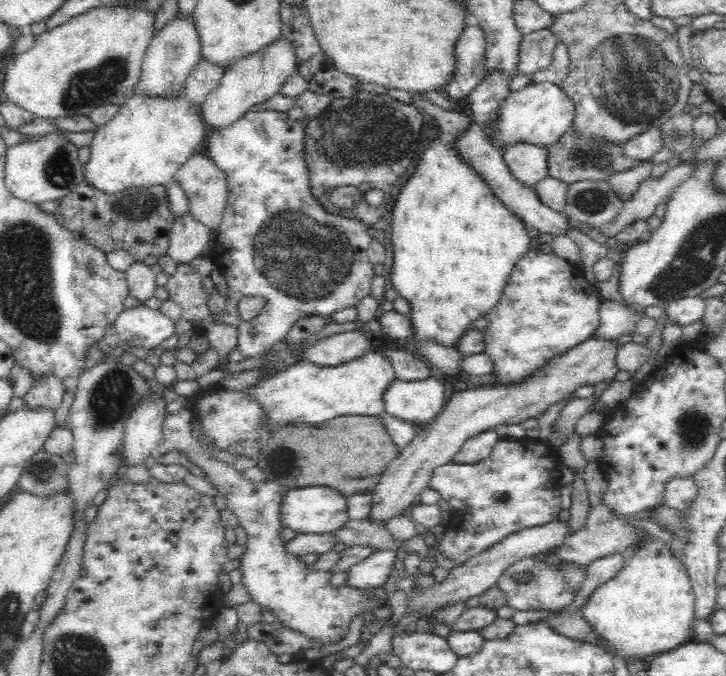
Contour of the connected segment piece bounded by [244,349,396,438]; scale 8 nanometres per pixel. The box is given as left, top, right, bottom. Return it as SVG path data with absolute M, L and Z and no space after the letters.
M370 349L357 359L336 366L297 361L252 384L244 393L260 403L264 411L262 429L267 438L270 438L282 427L294 423L314 425L330 418L348 415L381 416L384 413L382 394L392 380L396 380L396 375L390 359Z

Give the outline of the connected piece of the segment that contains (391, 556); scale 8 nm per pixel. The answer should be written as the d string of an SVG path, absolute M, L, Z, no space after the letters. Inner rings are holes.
M375 550L370 557L358 562L347 571L344 587L365 591L382 587L394 568L396 553L392 550Z

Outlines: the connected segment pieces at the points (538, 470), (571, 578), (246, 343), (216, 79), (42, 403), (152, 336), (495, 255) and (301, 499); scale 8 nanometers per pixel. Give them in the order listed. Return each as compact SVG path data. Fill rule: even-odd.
M528 437L520 440L502 438L494 445L490 456L468 466L452 460L448 464L436 467L429 488L438 490L441 498L452 506L452 513L446 519L447 528L436 542L440 553L456 561L458 565L463 565L466 560L482 554L522 528L536 527L556 520L561 505L558 484L553 476L554 468L556 457L552 445Z
M529 558L512 564L500 576L497 585L504 592L506 605L512 607L514 611L560 612L574 606L586 576L588 576L588 566L572 565L562 561L560 567L552 567L546 562L533 561Z
M264 110L264 112L248 112L240 120L232 124L230 128L220 128L213 131L208 138L208 147L204 151L216 166L226 175L228 180L228 202L225 208L222 222L218 227L214 242L212 243L212 253L209 255L211 266L219 270L226 279L229 293L227 294L227 305L225 311L216 317L218 321L234 326L238 330L237 347L246 358L260 358L266 354L275 344L283 340L290 331L294 322L307 316L330 317L334 312L351 306L356 306L365 296L369 295L370 284L374 278L373 262L369 259L368 247L372 242L372 237L368 235L368 227L360 219L340 216L331 212L326 212L324 207L318 203L318 200L311 194L309 188L308 171L306 171L306 162L304 162L304 131L301 121L290 120L287 112L276 112L276 110ZM244 296L261 296L266 301L265 306L257 316L249 321L242 319L237 313L237 303Z
M201 59L192 68L186 80L183 89L185 98L194 108L198 109L206 100L208 94L218 88L224 74L225 68Z
M50 375L37 380L28 394L23 396L24 406L30 409L50 409L54 413L62 404L64 393L61 380Z
M146 305L124 309L115 320L119 342L152 349L172 336L175 325L158 309Z
M445 134L434 138L434 141L430 143L430 146L426 148L423 154L421 154L420 162L416 166L415 172L408 178L408 182L402 186L400 194L398 194L398 200L392 209L392 251L393 251L393 265L390 272L389 282L398 291L398 295L405 298L410 306L408 318L413 327L413 334L410 339L414 341L420 341L420 343L426 339L432 341L432 343L438 343L444 347L454 347L459 343L460 338L466 334L466 331L472 329L472 324L475 320L487 316L487 312L492 311L492 308L498 304L498 300L503 295L504 287L509 281L510 273L516 266L516 263L523 254L526 254L530 250L530 236L526 231L526 224L522 219L512 214L504 204L491 192L491 189L484 183L484 180L479 178L478 173L462 159L454 153L454 147L448 143L448 140L444 138Z
M326 486L290 488L284 492L284 498L280 502L279 519L284 528L292 529L297 534L332 533L348 523L344 502L345 497L338 490Z

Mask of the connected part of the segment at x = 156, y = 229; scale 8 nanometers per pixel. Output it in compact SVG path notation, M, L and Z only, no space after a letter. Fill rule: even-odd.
M83 183L62 198L53 215L56 223L78 240L86 241L105 253L118 249L128 251L135 261L154 260L167 252L170 230L175 220L168 209L165 186L128 188L120 195L110 196Z

